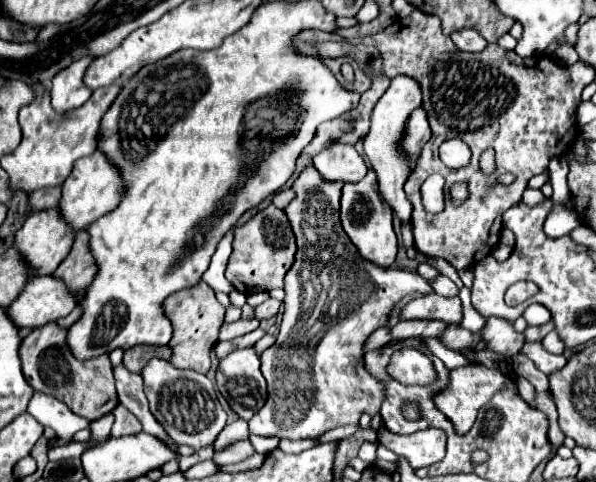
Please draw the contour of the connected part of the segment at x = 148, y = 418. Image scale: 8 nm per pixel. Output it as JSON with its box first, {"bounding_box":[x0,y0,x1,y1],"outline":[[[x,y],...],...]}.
{"bounding_box":[113,365,181,457],"outline":[[[123,365],[115,367],[113,373],[115,373],[115,385],[117,385],[119,403],[125,405],[129,411],[133,411],[137,415],[137,419],[141,421],[145,433],[155,435],[159,441],[165,441],[167,445],[171,445],[171,449],[177,453],[177,457],[181,457],[179,447],[171,441],[171,437],[165,433],[165,429],[161,429],[161,425],[155,421],[155,417],[151,415],[151,411],[147,407],[147,397],[143,393],[143,379],[141,379],[141,375],[125,371]]]}

